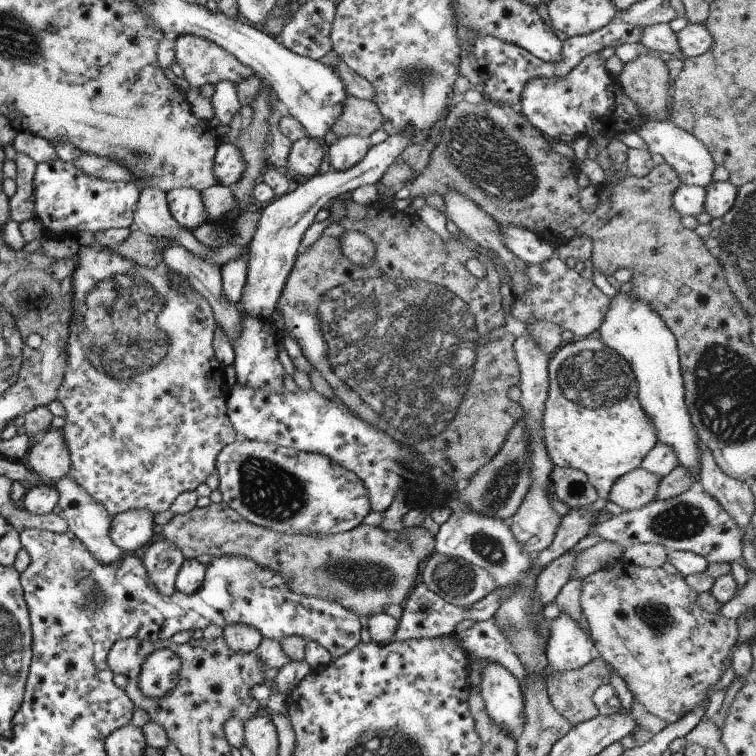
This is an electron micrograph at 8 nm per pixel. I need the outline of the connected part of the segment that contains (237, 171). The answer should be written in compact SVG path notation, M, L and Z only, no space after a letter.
M231 143L219 144L213 157L212 173L217 184L233 186L239 180L244 169L241 154Z

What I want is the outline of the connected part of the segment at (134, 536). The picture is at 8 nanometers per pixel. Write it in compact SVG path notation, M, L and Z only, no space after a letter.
M131 509L112 517L109 538L121 552L135 552L151 538L153 514L147 509Z

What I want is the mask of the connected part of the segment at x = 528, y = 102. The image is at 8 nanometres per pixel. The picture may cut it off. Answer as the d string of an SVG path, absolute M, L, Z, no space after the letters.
M591 53L585 55L565 77L528 80L521 91L517 111L527 119L533 128L536 128L550 141L559 141L559 136L572 136L573 138L583 136L593 140L597 135L601 135L603 138L611 139L615 134L635 132L647 118L645 118L644 112L642 116L641 109L623 94L618 81L607 72L604 64L605 60L599 53Z

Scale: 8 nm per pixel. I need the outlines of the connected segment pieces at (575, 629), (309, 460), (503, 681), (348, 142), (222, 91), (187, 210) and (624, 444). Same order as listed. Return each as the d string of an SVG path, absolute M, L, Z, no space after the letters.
M559 611L558 616L547 623L548 639L546 640L545 654L548 668L558 671L581 668L596 656L593 655L594 642L585 627L568 617L567 613Z
M238 438L216 456L222 501L245 521L284 535L334 535L355 528L370 510L369 495L354 472L325 455Z
M487 661L480 670L478 688L493 722L516 737L524 723L524 700L517 679L502 664Z
M347 135L333 138L328 144L328 159L331 170L344 171L365 156L366 150L370 147L367 137Z
M229 81L218 82L208 101L212 108L212 117L208 123L215 131L217 127L227 127L233 114L238 112L240 107L236 86Z
M185 187L174 188L166 192L166 201L170 215L180 227L193 231L207 222L199 190Z
M595 335L583 337L582 340L577 340L575 342L569 341L568 343L561 344L548 360L548 395L544 402L540 420L542 423L542 445L553 466L572 468L584 472L587 480L591 483L591 486L594 486L596 496L605 500L607 500L611 485L615 480L639 467L643 457L649 450L651 450L651 448L653 448L653 446L655 446L655 443L658 442L655 427L650 421L650 418L643 412L642 406L639 404L637 391L636 378L634 377L634 372L631 370L628 362L621 357L620 354L607 348L607 346L605 346Z

